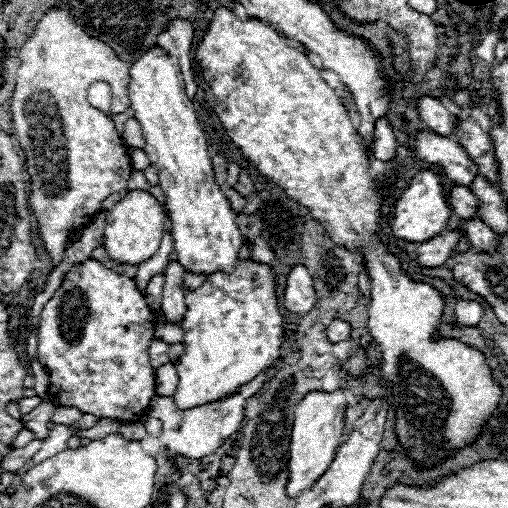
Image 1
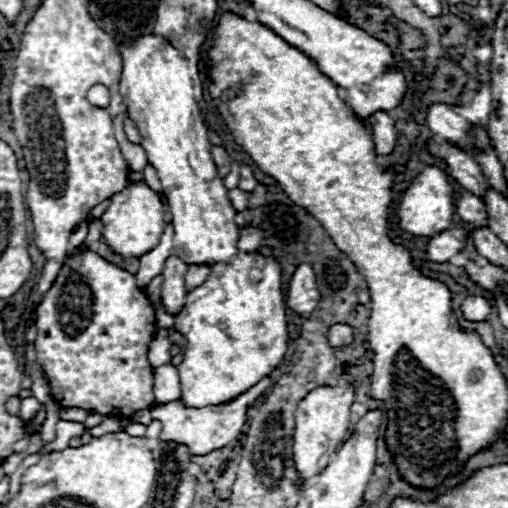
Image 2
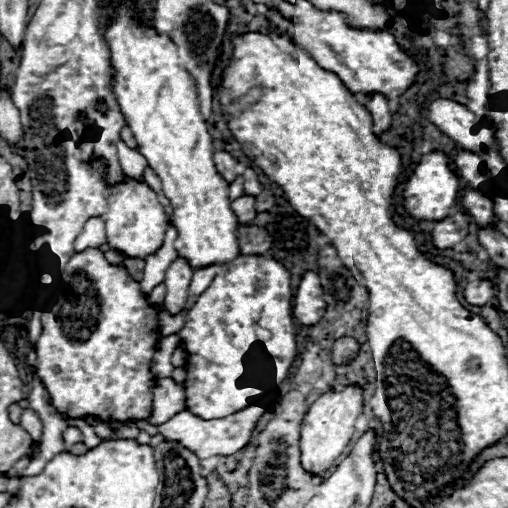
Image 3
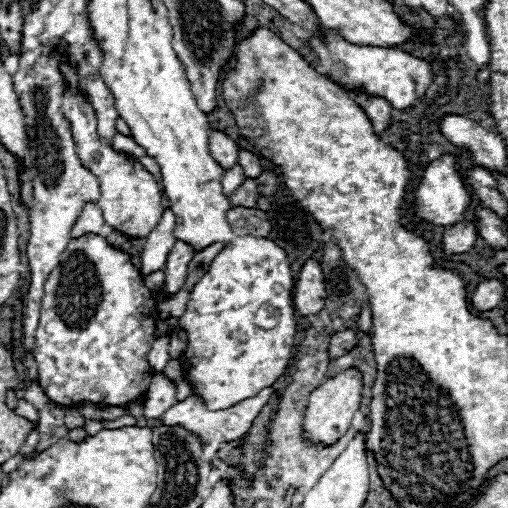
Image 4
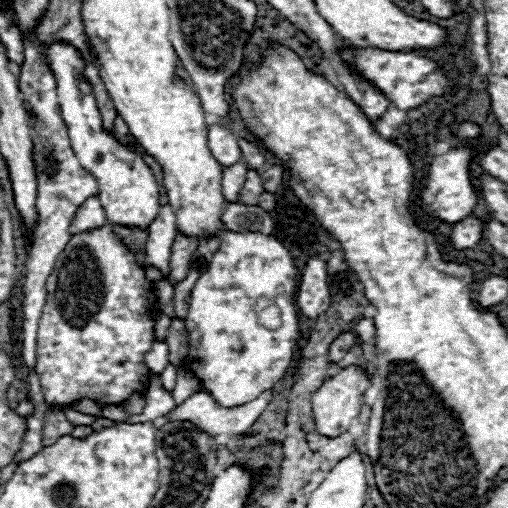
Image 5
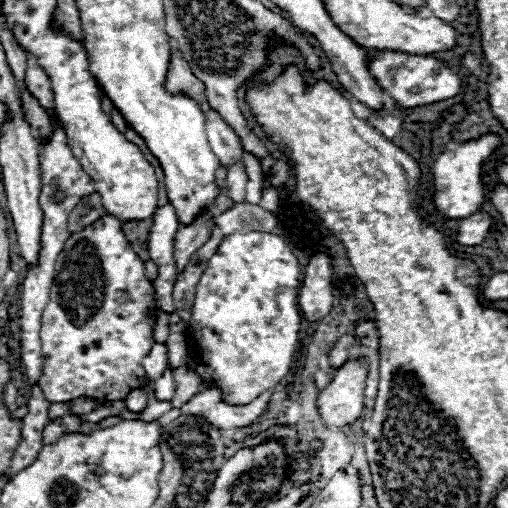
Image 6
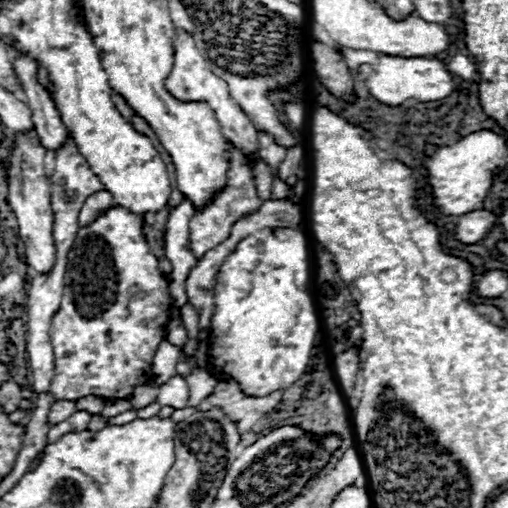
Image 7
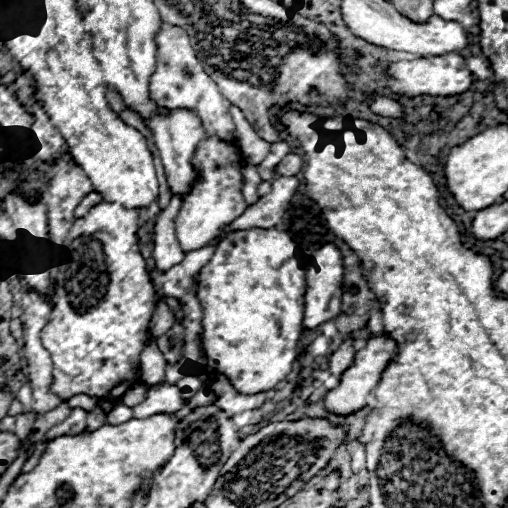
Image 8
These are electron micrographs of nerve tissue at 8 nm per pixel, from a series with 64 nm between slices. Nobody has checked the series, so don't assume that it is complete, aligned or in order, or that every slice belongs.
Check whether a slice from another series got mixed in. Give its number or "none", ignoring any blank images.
none

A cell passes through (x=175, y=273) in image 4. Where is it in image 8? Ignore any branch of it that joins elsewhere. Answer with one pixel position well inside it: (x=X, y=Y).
(x=215, y=200)

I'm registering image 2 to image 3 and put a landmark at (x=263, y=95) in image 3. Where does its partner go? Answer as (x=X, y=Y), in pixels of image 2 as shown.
(x=260, y=85)

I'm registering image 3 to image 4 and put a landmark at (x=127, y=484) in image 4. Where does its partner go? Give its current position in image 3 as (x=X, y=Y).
(x=130, y=494)

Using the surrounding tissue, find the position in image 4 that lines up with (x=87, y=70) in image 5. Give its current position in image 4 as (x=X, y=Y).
(x=87, y=70)

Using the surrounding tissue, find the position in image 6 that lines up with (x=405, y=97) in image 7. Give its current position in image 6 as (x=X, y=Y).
(x=420, y=95)

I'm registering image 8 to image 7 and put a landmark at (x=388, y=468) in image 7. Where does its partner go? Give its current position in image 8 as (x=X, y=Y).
(x=402, y=467)

